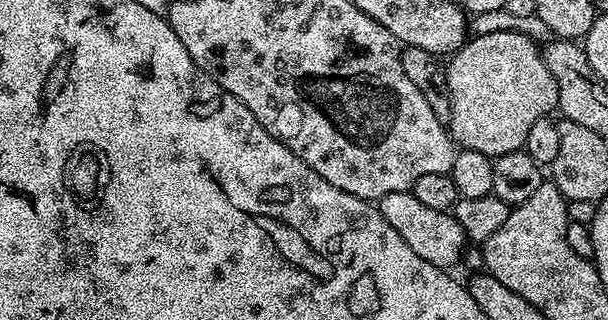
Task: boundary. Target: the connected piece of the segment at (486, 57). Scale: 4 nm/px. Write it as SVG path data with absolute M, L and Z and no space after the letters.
M503 28L488 35L471 37L459 50L449 55L444 69L450 97L448 129L451 138L461 149L484 152L484 156L492 160L523 149L532 124L553 115L558 105L558 85L550 71L549 61L545 57L542 59L537 44L518 30Z

